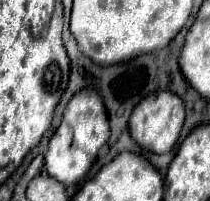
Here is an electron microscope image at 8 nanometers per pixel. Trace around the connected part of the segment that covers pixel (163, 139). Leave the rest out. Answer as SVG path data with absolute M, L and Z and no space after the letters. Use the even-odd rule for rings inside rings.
M157 91L157 93L151 93L149 97L145 97L133 109L133 113L129 117L129 133L141 147L145 147L153 153L169 153L179 139L183 119L185 119L183 101L171 91Z

